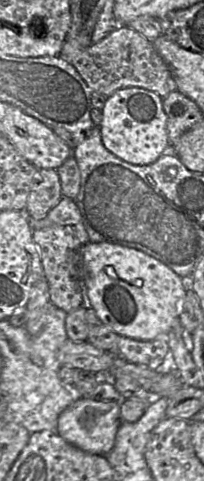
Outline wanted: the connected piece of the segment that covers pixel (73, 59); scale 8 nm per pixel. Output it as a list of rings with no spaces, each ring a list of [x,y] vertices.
[[[129,25],[114,29],[99,42],[87,47],[67,37],[60,56],[76,68],[93,91],[106,97],[111,96],[118,89],[127,87],[144,88],[155,92],[161,98],[177,90],[170,68],[153,44]]]

